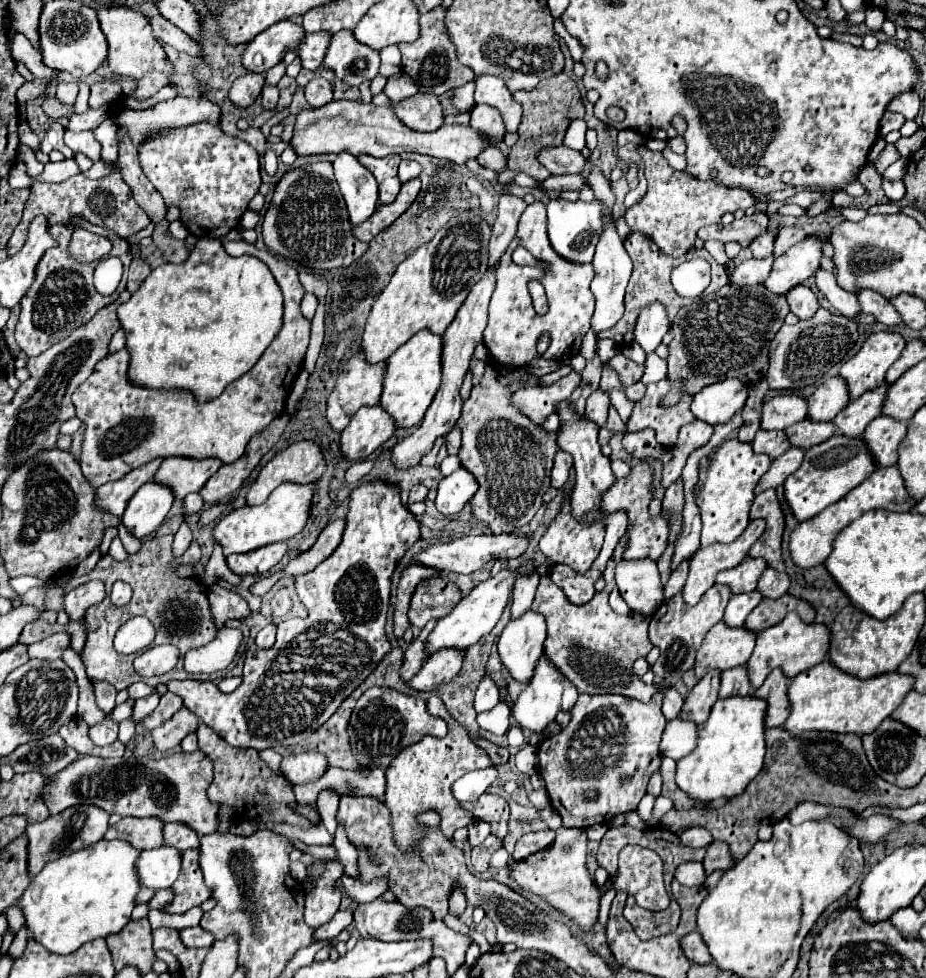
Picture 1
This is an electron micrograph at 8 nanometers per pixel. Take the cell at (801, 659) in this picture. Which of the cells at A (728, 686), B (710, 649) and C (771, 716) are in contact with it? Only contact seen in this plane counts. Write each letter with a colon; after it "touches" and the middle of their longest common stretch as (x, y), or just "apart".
A: touches (748, 678)
B: touches (752, 651)
C: touches (770, 673)

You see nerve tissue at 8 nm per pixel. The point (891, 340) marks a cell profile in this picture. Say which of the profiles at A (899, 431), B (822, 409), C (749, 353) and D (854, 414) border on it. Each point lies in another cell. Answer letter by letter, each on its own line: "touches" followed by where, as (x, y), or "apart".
A: apart
B: touches (846, 386)
C: apart
D: touches (867, 391)

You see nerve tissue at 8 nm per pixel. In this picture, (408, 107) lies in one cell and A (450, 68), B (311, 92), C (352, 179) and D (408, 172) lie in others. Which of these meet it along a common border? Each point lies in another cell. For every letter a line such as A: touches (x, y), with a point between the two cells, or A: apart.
A: touches (430, 93)
B: apart
C: apart
D: apart

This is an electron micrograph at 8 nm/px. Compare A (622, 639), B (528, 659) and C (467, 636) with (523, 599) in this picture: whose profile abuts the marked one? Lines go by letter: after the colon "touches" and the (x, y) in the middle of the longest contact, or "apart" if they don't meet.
A: touches (535, 592)
B: touches (521, 614)
C: touches (515, 576)

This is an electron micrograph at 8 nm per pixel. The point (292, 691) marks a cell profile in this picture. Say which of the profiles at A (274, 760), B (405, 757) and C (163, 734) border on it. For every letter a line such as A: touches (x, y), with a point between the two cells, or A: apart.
A: touches (268, 748)
B: apart
C: touches (194, 714)

